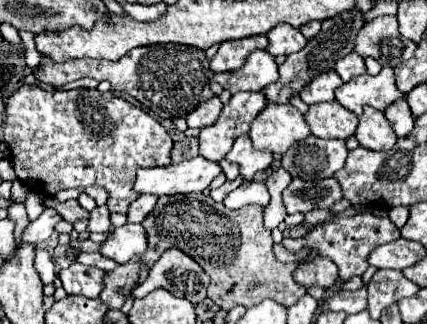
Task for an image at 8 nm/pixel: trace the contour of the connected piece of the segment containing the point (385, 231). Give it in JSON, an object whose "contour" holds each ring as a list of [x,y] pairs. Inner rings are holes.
{"contour":[[[358,212],[354,218],[340,218],[340,220],[324,224],[324,226],[318,226],[318,228],[310,230],[302,238],[290,238],[288,236],[288,238],[282,240],[282,246],[292,254],[302,252],[302,248],[316,250],[318,254],[322,254],[324,258],[330,258],[338,266],[340,280],[346,282],[352,276],[362,276],[366,272],[368,256],[376,246],[388,244],[388,242],[392,242],[396,238],[400,238],[400,230],[390,222],[390,218],[374,216],[370,212]]]}

